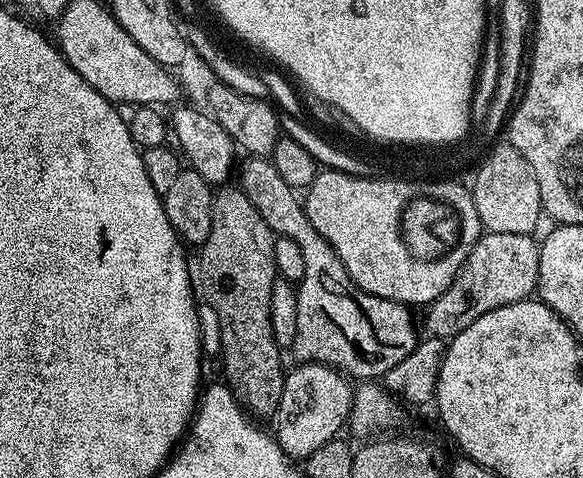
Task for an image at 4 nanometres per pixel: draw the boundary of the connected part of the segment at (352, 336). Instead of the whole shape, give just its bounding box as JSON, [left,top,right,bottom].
[238,156,418,379]

